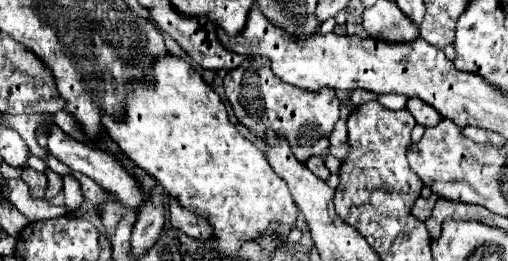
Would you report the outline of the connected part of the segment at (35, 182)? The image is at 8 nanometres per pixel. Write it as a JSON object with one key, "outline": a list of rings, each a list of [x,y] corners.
{"outline":[[[26,168],[22,172],[22,180],[28,184],[32,198],[42,198],[44,196],[44,190],[48,186],[48,180],[46,180],[46,176],[42,172],[36,172],[32,168]]]}

